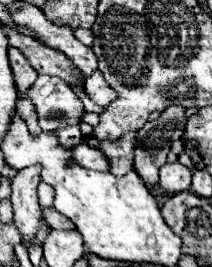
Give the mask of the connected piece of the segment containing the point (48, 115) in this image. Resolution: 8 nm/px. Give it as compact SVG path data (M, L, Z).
M38 75L24 97L34 103L42 131L56 131L64 125L78 123L84 113L82 101L74 95L70 85L50 75Z

